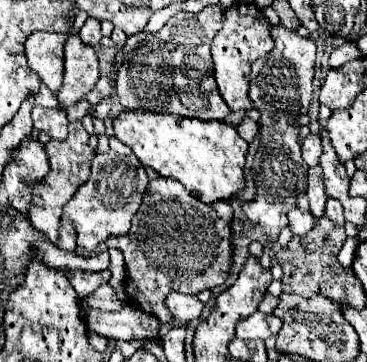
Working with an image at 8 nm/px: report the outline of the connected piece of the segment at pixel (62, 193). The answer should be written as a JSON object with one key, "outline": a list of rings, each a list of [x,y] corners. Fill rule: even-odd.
{"outline":[[[69,123],[69,135],[65,141],[49,141],[45,145],[45,153],[49,157],[49,173],[43,177],[43,181],[35,183],[33,199],[27,211],[27,219],[35,229],[45,233],[49,241],[63,249],[63,251],[75,251],[75,229],[71,223],[63,219],[63,205],[75,195],[79,185],[83,185],[89,177],[91,161],[95,157],[95,151],[87,145],[89,133],[83,129],[81,123]]]}

